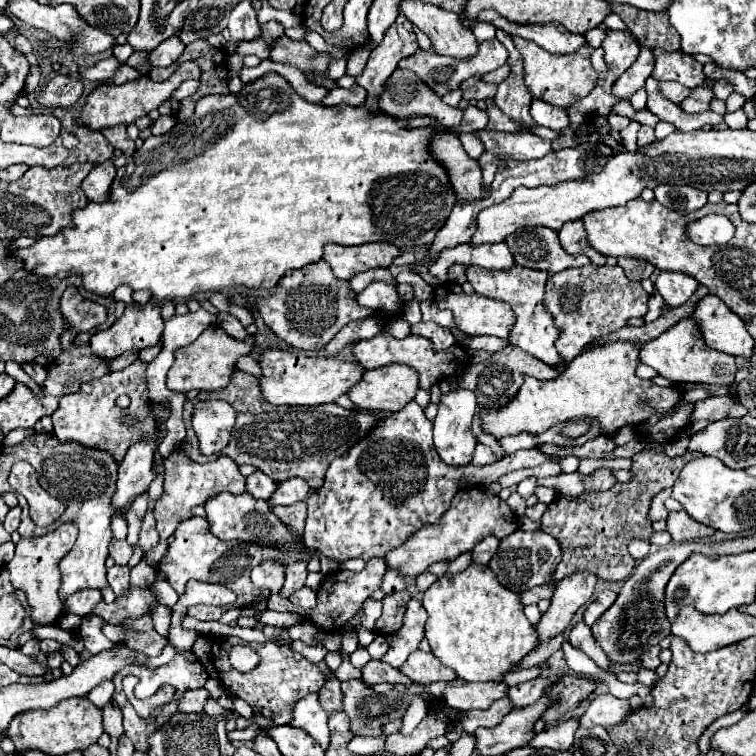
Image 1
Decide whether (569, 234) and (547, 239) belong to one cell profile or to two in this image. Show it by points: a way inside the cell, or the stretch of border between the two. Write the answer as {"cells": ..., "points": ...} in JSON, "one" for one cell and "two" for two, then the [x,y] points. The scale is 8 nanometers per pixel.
{"cells":"two","points":[[557,231],[560,246],[562,246],[564,252],[567,252],[572,256],[579,256],[580,254],[588,256],[588,258],[591,260],[591,266]]}

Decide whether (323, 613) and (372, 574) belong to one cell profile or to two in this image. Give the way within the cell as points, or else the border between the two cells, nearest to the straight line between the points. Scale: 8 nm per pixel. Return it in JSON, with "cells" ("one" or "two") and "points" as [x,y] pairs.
{"cells":"one","points":[[350,591]]}

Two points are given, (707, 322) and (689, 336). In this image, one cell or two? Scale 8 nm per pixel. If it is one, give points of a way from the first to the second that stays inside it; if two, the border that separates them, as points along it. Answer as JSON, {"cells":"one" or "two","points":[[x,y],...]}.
{"cells":"two","points":[[688,318],[696,321],[700,336],[702,336],[702,339],[710,348],[736,357]]}

